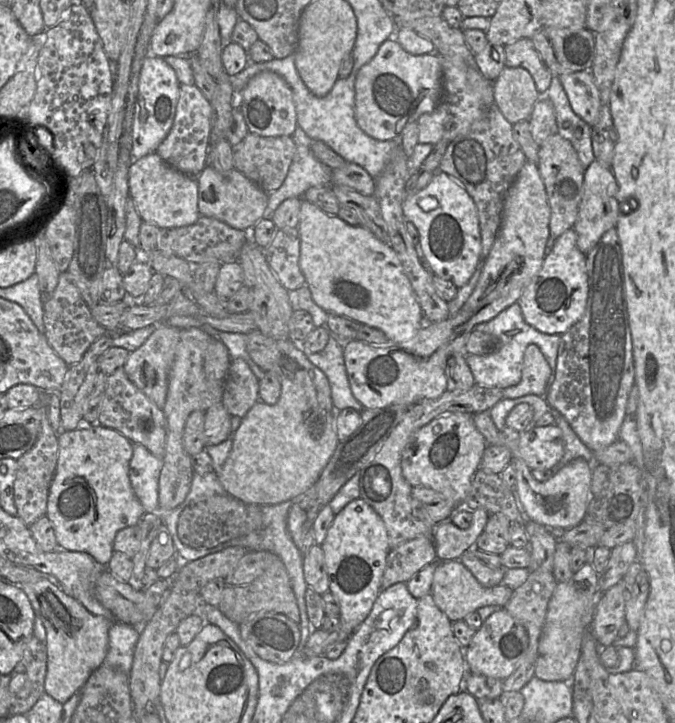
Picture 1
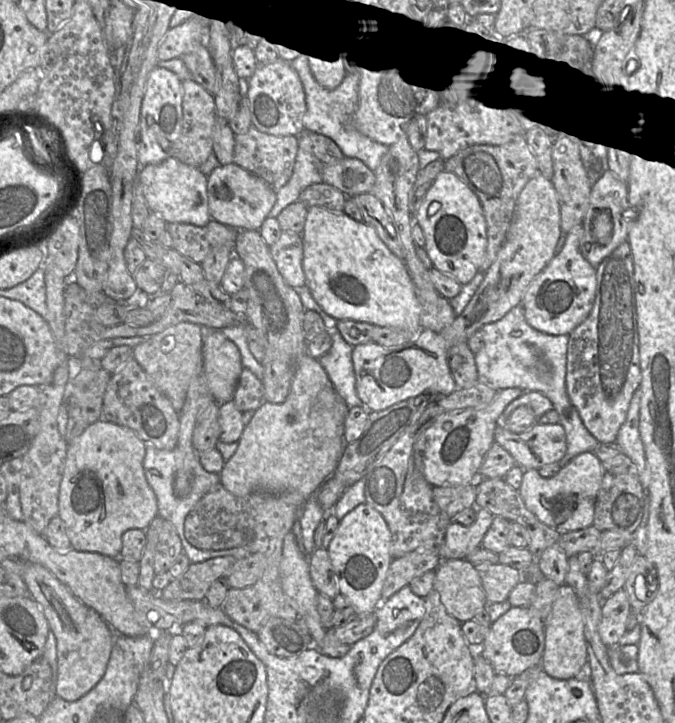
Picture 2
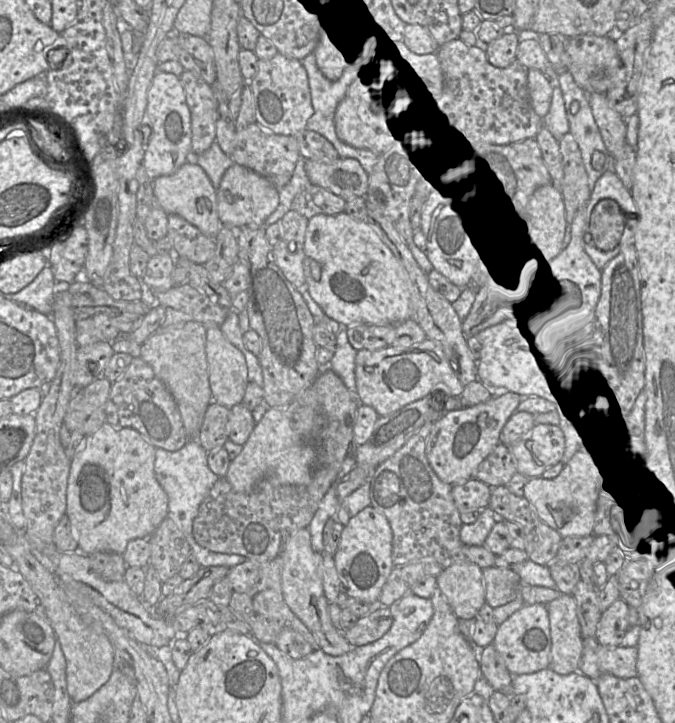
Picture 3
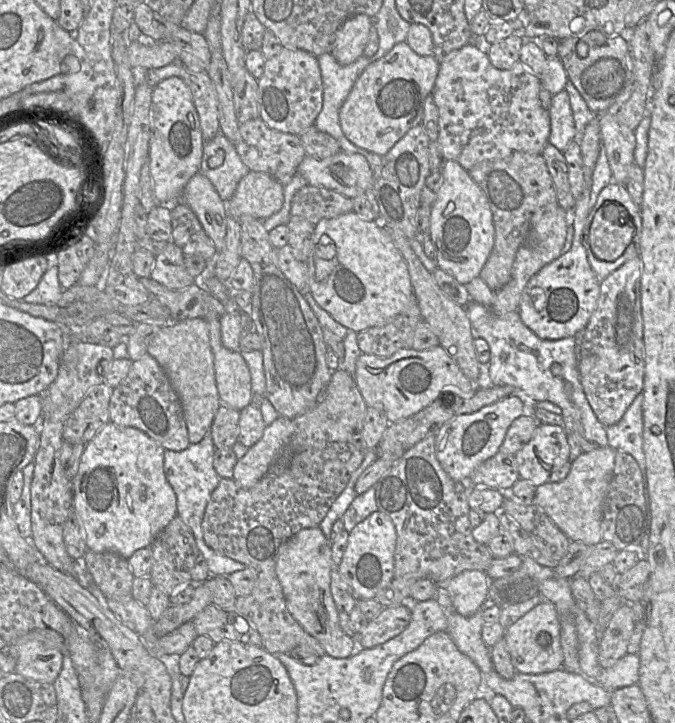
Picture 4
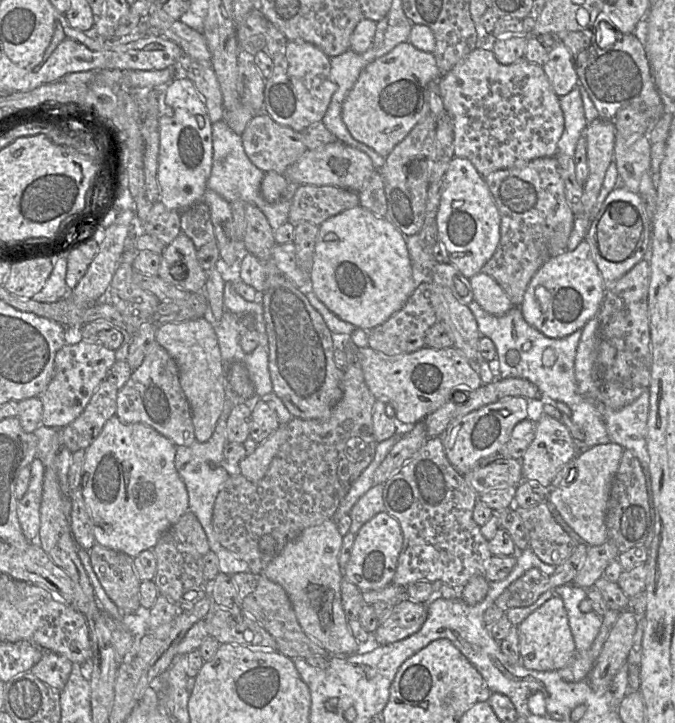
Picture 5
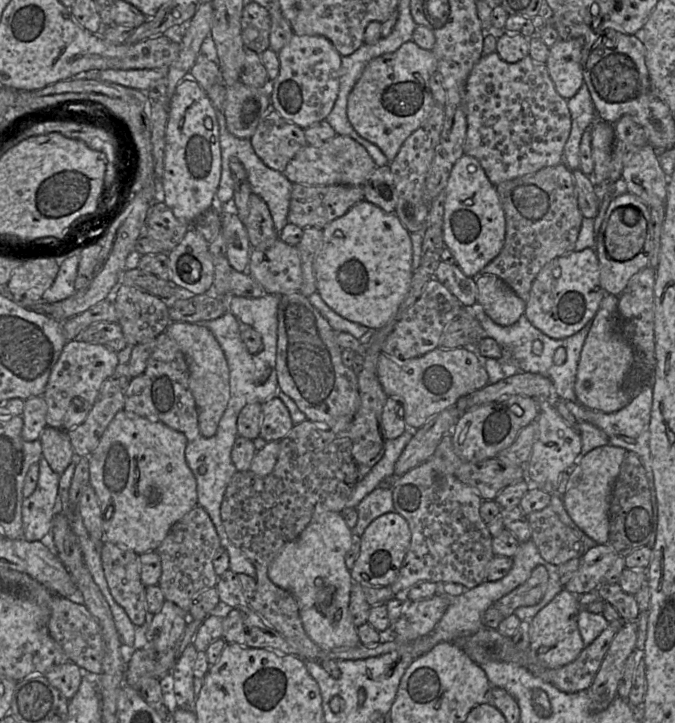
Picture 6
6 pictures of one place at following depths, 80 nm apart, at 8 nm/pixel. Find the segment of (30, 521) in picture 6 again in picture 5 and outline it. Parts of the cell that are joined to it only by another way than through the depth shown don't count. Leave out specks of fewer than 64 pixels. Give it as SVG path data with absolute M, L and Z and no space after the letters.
M36 458L29 467L31 479L27 492L18 501L17 516L25 538L31 541L39 535L45 466L39 458Z

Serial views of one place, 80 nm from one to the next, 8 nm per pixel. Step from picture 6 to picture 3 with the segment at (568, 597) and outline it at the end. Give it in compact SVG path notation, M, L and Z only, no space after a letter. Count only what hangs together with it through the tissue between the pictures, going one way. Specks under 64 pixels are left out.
M525 605L498 625L492 645L503 658L513 676L538 672L549 668L551 654L551 629L546 605Z

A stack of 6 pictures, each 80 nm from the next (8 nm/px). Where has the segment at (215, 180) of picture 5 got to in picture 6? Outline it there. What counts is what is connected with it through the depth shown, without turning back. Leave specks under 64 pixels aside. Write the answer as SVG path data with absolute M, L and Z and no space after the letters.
M223 111L217 112L217 122L219 125L219 144L221 150L221 176L215 196L221 203L227 203L234 197L234 180L231 172L231 157L237 158L247 172L248 181L253 194L260 196L267 204L273 219L275 231L280 233L288 223L288 211L293 184L278 172L266 166L254 152L249 140L238 138L232 135L226 127L226 119Z

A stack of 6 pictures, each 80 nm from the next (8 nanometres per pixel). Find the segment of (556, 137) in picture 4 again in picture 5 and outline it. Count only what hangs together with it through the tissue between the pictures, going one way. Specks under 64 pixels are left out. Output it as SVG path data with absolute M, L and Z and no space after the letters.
M580 86L568 94L559 97L559 103L564 116L564 131L557 143L558 153L574 156L577 142L588 125L585 118Z

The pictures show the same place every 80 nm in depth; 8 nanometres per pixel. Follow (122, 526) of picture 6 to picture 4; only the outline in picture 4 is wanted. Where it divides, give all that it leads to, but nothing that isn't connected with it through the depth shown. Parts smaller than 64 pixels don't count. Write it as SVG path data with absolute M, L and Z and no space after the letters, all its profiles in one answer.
M108 422L86 445L83 451L80 465L76 476L71 481L73 493L73 511L75 512L80 526L84 529L88 550L94 552L111 552L128 559L141 548L150 547L158 534L177 516L176 494L166 479L164 472L165 449L150 438L143 431L134 427L118 426Z

